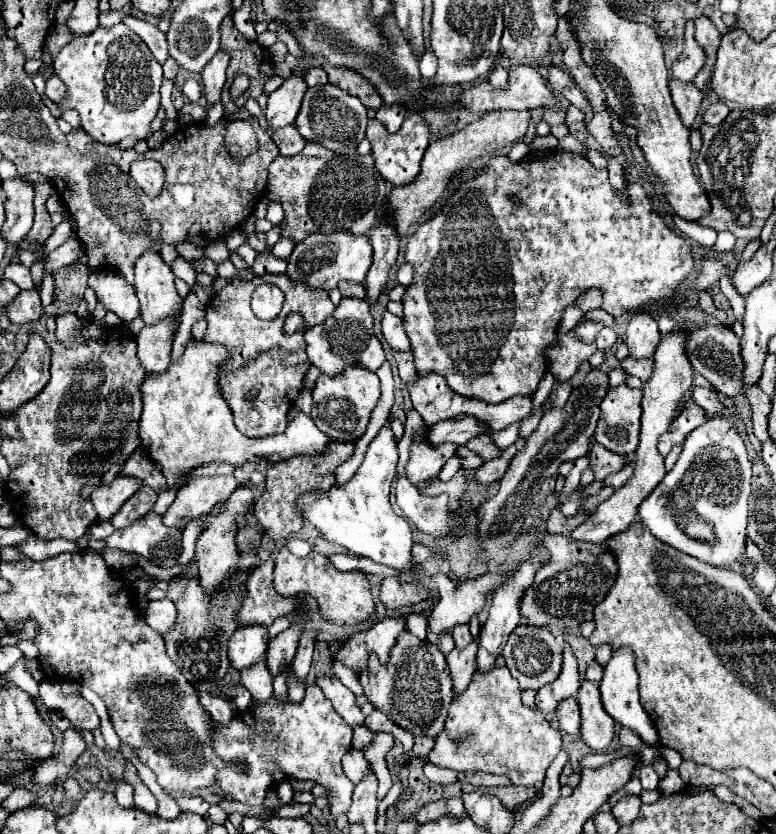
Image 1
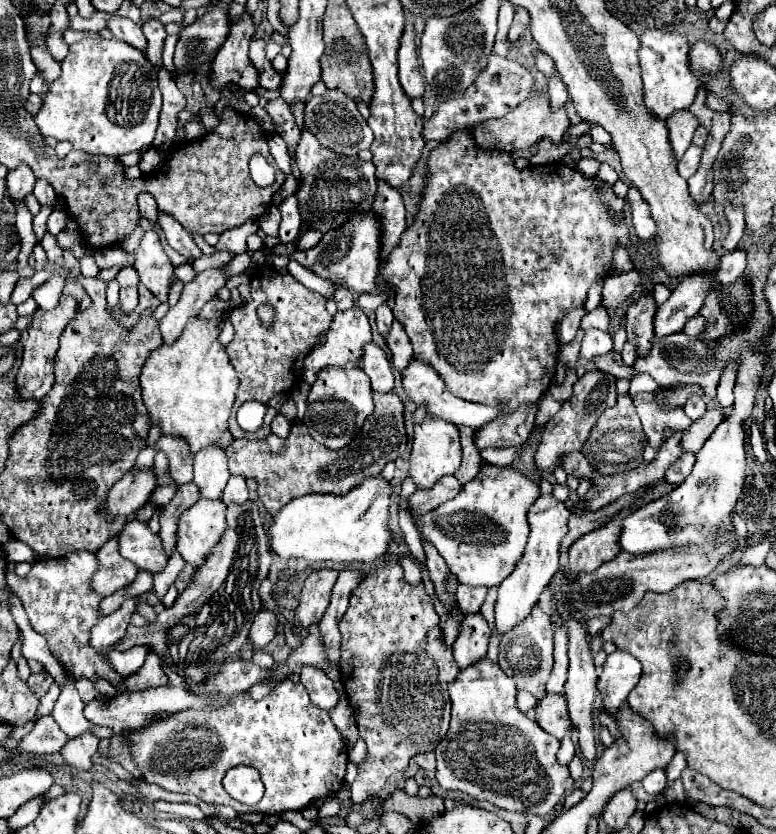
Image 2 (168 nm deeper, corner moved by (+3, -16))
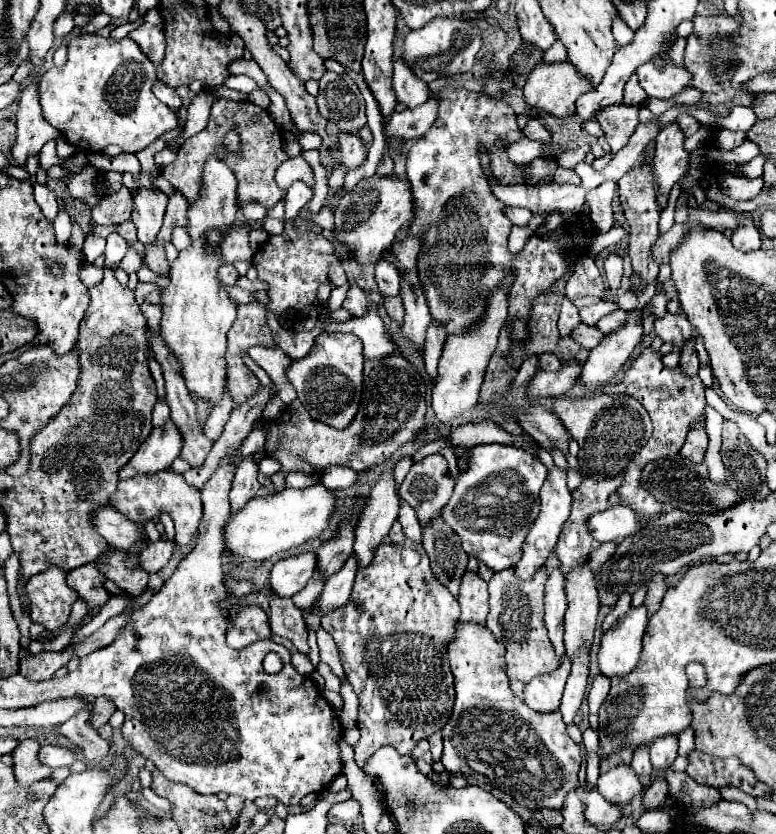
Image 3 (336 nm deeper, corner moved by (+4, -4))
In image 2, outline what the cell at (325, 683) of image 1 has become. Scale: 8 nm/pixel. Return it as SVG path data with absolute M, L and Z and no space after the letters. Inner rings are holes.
M303 666L299 678L301 678L301 684L307 688L313 704L317 704L319 708L323 708L327 712L335 708L339 694L325 672L321 672L319 668L313 668L313 666Z

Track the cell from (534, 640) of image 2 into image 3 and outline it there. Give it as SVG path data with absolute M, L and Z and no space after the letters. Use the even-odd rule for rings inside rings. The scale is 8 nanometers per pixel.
M510 570L496 572L488 582L490 590L490 614L486 620L486 628L494 634L498 642L506 648L506 670L508 678L520 680L528 684L534 676L550 674L558 668L558 660L554 656L554 648L546 636L544 626L544 584L548 574L538 570L534 580L522 584L522 580L514 580Z

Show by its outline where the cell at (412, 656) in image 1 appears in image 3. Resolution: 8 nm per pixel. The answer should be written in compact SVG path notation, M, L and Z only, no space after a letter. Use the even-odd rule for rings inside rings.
M404 540L404 544L380 544L372 564L356 572L350 604L322 616L322 628L334 638L346 678L360 700L358 728L362 736L354 748L358 768L364 768L368 758L382 746L392 746L402 756L412 754L422 738L428 738L446 726L454 706L454 678L450 676L446 652L450 640L454 640L458 616L458 600L450 596L438 580L434 580L422 544L414 544L412 540ZM404 548L420 554L420 562L416 566L406 566L402 558ZM354 602L364 606L362 614L354 608Z

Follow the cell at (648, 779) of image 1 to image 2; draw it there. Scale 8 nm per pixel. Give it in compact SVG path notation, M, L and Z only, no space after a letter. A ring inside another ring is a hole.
M655 768L655 772L649 772L647 778L643 780L643 788L647 794L655 794L655 792L663 792L667 786L667 776L665 770Z

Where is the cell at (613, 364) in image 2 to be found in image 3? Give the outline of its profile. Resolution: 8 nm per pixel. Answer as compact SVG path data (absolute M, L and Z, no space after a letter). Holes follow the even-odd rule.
M580 324L578 328L574 328L572 330L572 338L586 350L596 348L596 340L600 340L598 338L598 328L590 328L586 324Z

